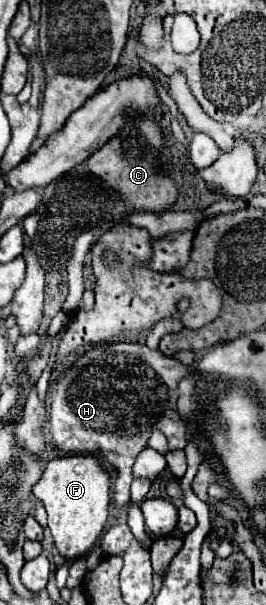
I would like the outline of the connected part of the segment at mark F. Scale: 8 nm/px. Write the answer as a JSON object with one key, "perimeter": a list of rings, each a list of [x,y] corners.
{"perimeter":[[[65,455],[47,463],[33,495],[43,503],[59,553],[67,559],[85,555],[105,529],[111,503],[111,475],[95,455]]]}

